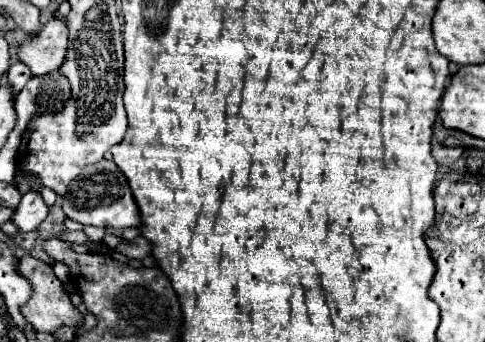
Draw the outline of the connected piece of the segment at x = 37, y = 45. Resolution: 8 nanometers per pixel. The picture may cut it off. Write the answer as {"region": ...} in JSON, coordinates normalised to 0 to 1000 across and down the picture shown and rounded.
{"region":[[[109,50],[85,79],[80,96],[39,126],[35,161],[39,178],[64,202],[64,225],[85,225],[126,196],[126,178],[134,178],[134,132],[138,132],[134,67]]]}

